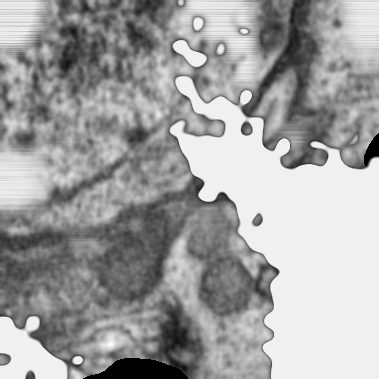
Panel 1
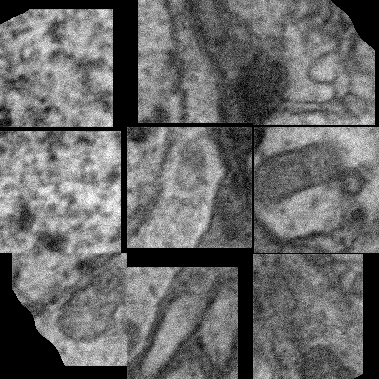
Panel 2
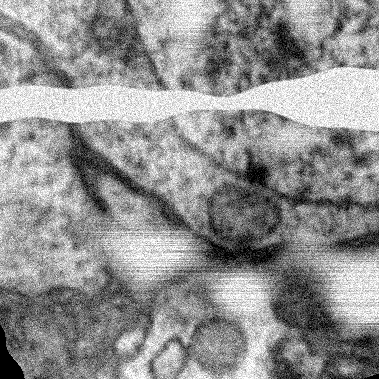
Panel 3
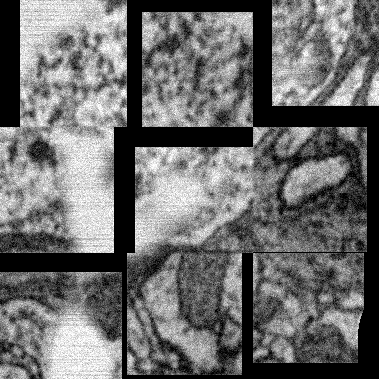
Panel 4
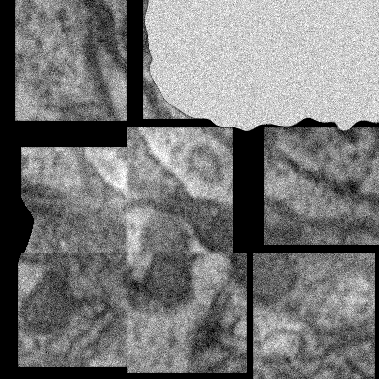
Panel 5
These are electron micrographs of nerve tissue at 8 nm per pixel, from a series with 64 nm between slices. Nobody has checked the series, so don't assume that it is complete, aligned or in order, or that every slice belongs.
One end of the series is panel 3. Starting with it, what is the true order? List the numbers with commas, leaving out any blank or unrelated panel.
3, 1, 5, 2, 4

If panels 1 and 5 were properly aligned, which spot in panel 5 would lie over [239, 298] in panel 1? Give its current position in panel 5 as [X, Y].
[154, 301]

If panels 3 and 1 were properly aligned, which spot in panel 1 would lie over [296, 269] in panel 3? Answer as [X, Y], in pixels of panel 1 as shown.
[127, 243]

